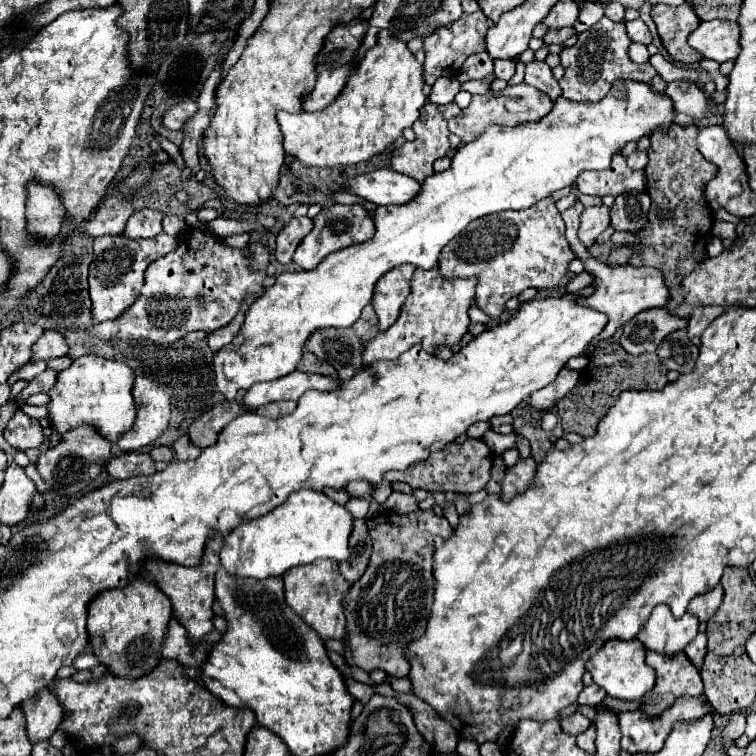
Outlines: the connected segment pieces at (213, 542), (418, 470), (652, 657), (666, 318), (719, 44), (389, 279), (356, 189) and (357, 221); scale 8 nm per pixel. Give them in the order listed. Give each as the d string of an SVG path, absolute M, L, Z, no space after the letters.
M212 535L204 547L202 555L202 567L180 567L178 563L168 563L162 559L146 559L142 563L142 569L146 569L148 577L168 595L172 601L172 607L176 611L176 619L186 627L192 641L202 639L208 631L212 631L212 603L214 603L214 573L220 567L220 547L222 537Z
M466 439L464 443L448 443L440 451L434 451L424 463L416 463L416 467L408 467L408 471L388 471L388 481L404 481L412 489L426 491L454 491L454 493L476 493L486 487L490 479L492 467L492 451L480 439Z
M646 651L646 663L656 671L656 685L640 701L644 713L660 715L678 697L698 697L704 693L700 671L696 671L692 661L684 653L660 655L656 651Z
M664 307L648 309L626 323L626 329L622 329L620 345L630 355L654 353L668 333L684 329L686 325L686 319L668 313L668 309Z
M712 19L712 21L702 21L698 29L690 33L688 43L706 59L724 63L738 57L740 53L738 39L740 39L738 23Z
M400 265L380 277L380 281L376 283L372 305L378 315L380 331L386 331L398 319L400 309L410 291L410 279L414 269L416 267L412 265Z
M378 169L350 177L344 189L374 205L402 205L418 195L420 183L394 169Z
M330 205L316 215L314 231L310 231L306 239L302 239L302 243L294 253L294 259L302 269L314 269L326 255L350 245L370 241L372 235L374 235L374 221L370 213L364 211L360 205Z

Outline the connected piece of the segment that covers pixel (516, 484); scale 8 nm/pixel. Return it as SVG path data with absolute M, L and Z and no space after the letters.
M532 457L518 459L516 465L506 469L506 475L502 481L502 497L512 499L514 495L522 493L532 483L534 473L536 473L536 461Z

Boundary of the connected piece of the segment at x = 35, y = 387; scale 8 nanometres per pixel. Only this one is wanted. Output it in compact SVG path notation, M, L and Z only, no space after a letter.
M46 369L44 373L36 375L17 396L17 400L23 405L27 404L27 399L37 393L48 393L50 387L56 383L56 373L52 369Z

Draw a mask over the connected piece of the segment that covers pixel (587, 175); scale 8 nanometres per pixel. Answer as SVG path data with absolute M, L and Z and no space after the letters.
M620 153L616 159L612 159L610 167L604 171L582 171L580 179L576 179L576 187L584 195L620 195L628 189L632 191L644 191L644 171L632 171L626 165L626 157Z

